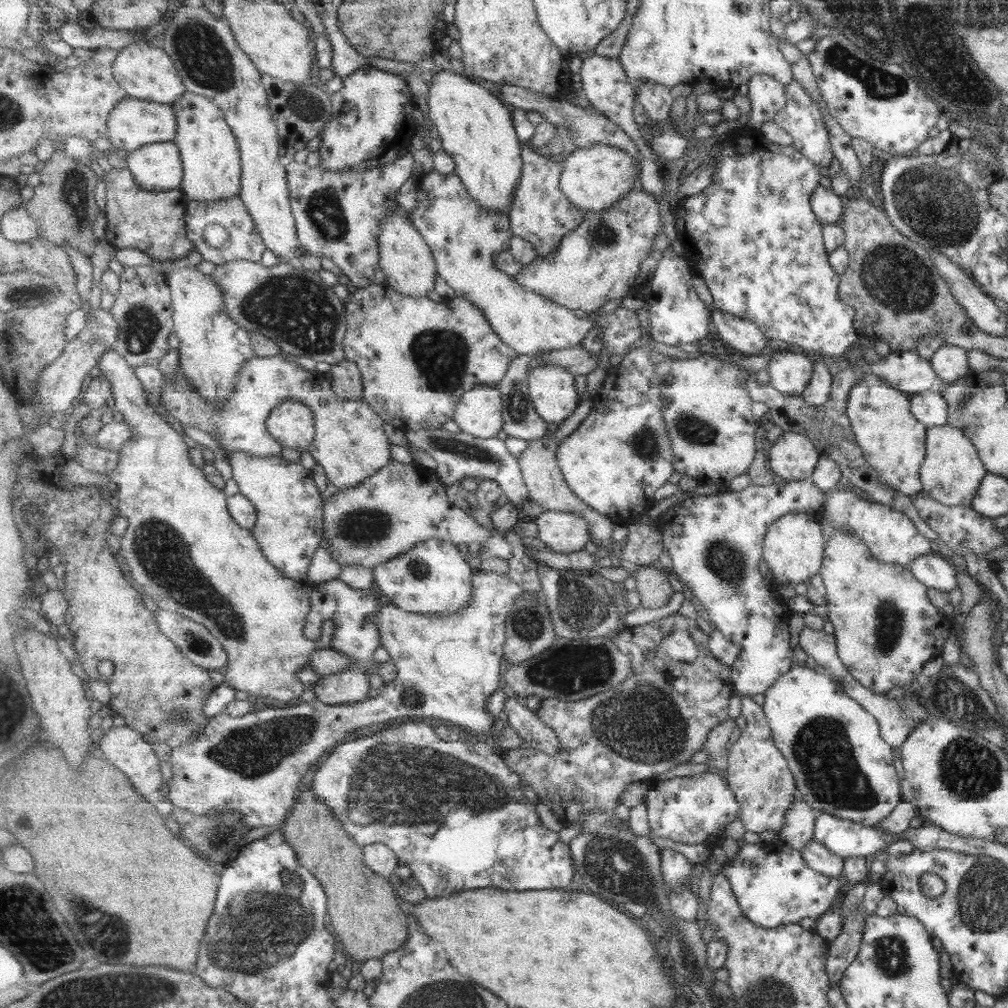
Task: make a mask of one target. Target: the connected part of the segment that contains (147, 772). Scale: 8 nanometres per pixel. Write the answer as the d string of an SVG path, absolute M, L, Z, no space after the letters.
M127 724L110 728L101 738L99 748L111 764L117 764L117 768L131 778L134 787L142 795L151 794L155 790L159 791L163 784L163 774L161 774L161 764L159 764L160 757L155 751L154 745L144 740L139 731Z

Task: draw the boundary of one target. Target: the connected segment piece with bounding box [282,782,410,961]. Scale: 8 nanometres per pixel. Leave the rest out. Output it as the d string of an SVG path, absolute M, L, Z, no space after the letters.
M311 782L304 786L298 795L298 802L291 808L289 817L282 827L287 842L297 851L299 862L308 868L321 882L328 894L328 915L334 932L340 937L344 948L357 960L365 961L369 958L382 960L391 951L396 951L408 942L408 922L410 912L402 904L396 893L395 886L387 878L376 874L364 863L364 849L357 844L343 828L334 812L314 793Z

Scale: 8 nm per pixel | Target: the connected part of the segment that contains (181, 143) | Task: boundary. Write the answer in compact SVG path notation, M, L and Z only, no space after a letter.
M187 91L172 104L177 118L177 137L174 143L180 149L184 162L184 183L181 190L187 201L223 201L240 196L242 188L242 162L240 145L230 128L224 112L206 96Z

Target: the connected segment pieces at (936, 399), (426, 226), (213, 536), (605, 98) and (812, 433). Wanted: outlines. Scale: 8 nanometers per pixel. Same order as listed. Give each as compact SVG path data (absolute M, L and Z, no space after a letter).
M937 389L909 396L909 410L917 422L926 427L943 426L947 422L947 405Z
M433 169L428 173L421 173L416 180L417 208L411 211L412 223L417 230L428 241L436 261L438 276L446 281L449 287L454 290L454 294L459 298L471 301L478 306L488 317L488 321L495 328L496 333L509 346L512 346L518 354L532 355L535 352L554 351L557 349L572 349L581 347L581 342L589 334L589 330L594 326L596 317L612 313L621 303L619 300L611 300L603 304L596 312L585 318L577 318L575 312L570 308L561 306L553 302L549 297L537 294L526 289L518 283L514 276L509 276L506 272L497 268L497 255L510 248L514 237L510 227L510 216L507 213L494 213L484 209L468 194L468 190L461 181L460 176L455 172L446 175Z
M112 348L100 360L99 368L111 381L114 410L122 414L122 420L136 432L120 450L117 468L106 474L105 479L105 484L117 486L112 496L114 506L130 522L120 540L120 554L132 578L159 608L203 624L223 644L229 656L223 684L229 692L243 690L253 699L297 703L297 698L305 692L305 685L295 674L302 668L311 667L313 652L330 648L337 634L335 620L327 620L322 625L322 637L318 641L313 642L305 636L305 618L312 611L312 585L306 580L285 576L264 555L260 541L251 529L237 524L229 512L227 494L211 484L204 470L191 462L191 443L179 432L179 427L165 420L159 409L149 406L144 384L128 360Z
M591 55L583 59L580 70L583 93L591 102L591 106L602 112L611 121L616 124L633 140L633 144L643 153L643 158L657 161L657 156L648 145L647 132L639 129L639 124L635 122L635 98L637 95L636 88L630 83L630 78L626 73L625 67L618 58L611 58L605 55Z
M861 362L850 365L849 368L839 370L832 380L832 392L826 403L819 407L807 405L799 395L786 395L779 392L771 382L759 384L757 378L748 378L748 391L751 392L754 402L764 403L769 410L767 418L777 425L782 431L803 433L812 441L822 457L831 459L839 467L840 476L847 478L847 482L866 492L868 498L883 506L890 506L899 512L902 512L915 525L917 532L928 538L933 544L938 540L936 532L925 524L917 514L916 508L911 504L910 498L904 494L890 489L878 480L878 474L865 462L862 452L854 439L852 430L846 414L848 390L865 373L869 373L868 367Z

